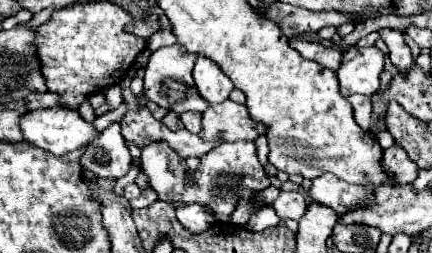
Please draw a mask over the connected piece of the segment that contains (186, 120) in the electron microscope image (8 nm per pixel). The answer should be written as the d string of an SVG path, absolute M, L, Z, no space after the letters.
M188 111L188 113L180 115L180 119L182 119L184 127L186 127L190 133L200 135L200 131L202 131L202 115L200 115L200 113L192 113L192 111Z

